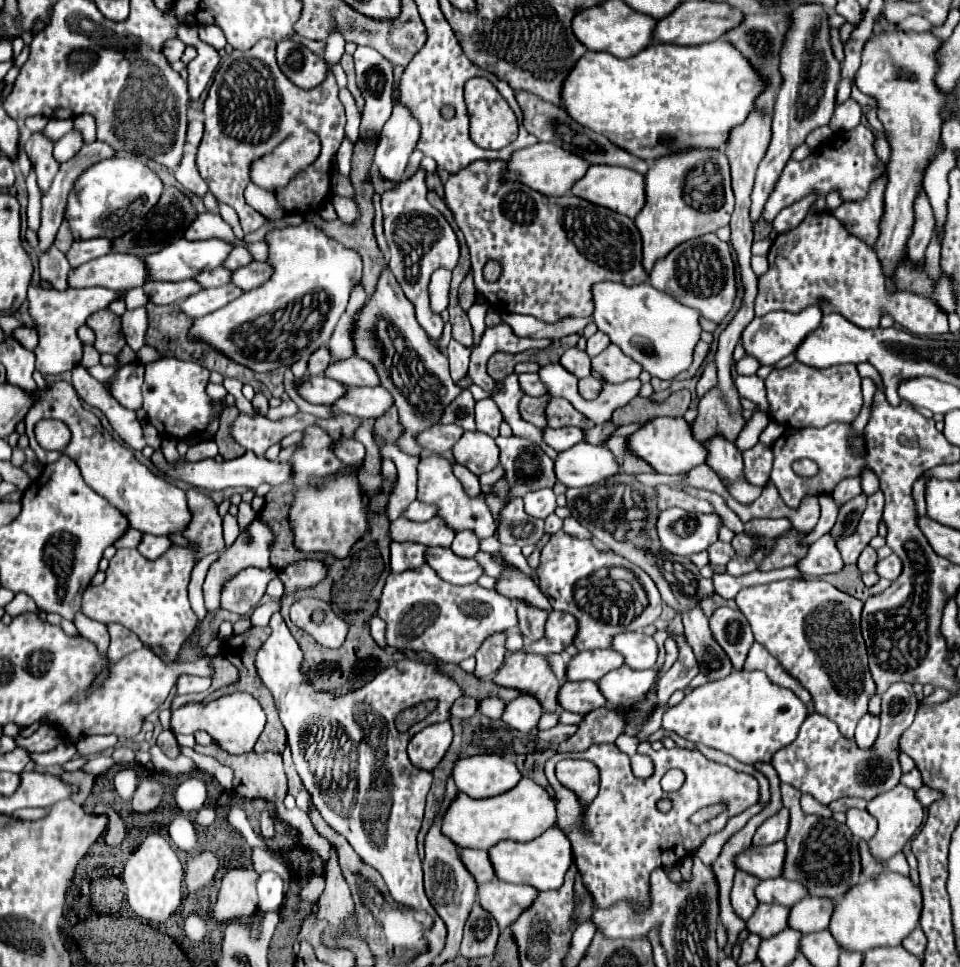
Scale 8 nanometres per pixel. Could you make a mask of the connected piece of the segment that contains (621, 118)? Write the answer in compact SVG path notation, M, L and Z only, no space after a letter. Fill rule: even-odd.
M716 39L704 45L680 47L652 43L646 51L630 59L618 59L610 53L588 51L566 77L562 87L562 103L570 117L594 133L604 135L624 151L654 161L666 155L684 153L688 149L720 149L726 145L730 131L742 125L756 107L758 95L766 89L766 79L752 63L726 39Z

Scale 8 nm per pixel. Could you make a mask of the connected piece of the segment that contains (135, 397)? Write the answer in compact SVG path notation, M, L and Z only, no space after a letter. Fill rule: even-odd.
M134 361L118 369L118 373L112 379L108 379L104 385L108 387L108 391L118 403L130 409L140 409L142 407L142 379L144 379L144 365L140 361Z

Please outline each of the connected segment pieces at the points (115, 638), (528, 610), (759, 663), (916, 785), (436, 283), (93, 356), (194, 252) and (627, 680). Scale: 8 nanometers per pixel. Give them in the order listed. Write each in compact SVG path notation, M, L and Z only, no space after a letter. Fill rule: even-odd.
M108 623L108 633L110 633L110 647L108 647L108 659L110 663L120 661L124 655L142 649L142 641L126 627L118 623Z
M518 601L518 631L528 641L538 641L544 635L544 623L548 619L548 611L538 609L530 603Z
M754 643L754 645L752 645L744 669L748 669L748 671L762 669L770 679L774 679L774 683L778 683L780 687L792 689L804 703L810 703L810 701L812 701L810 693L800 685L800 681L798 681L798 679L792 679L792 675L790 675L790 673L766 651L766 647L760 645L760 643Z
M912 769L910 773L904 773L902 779L900 779L902 785L910 787L910 789L920 789L922 787L922 777L920 777L920 771L918 769Z
M438 269L430 279L430 305L434 311L442 313L448 307L448 291L450 291L450 271Z
M84 344L83 345L83 356L80 364L89 369L100 363L100 353L94 348L93 345Z
M178 239L176 243L170 243L170 247L164 247L162 251L148 255L146 265L150 267L150 277L152 281L182 281L182 279L192 279L202 271L212 271L216 267L222 267L224 261L228 259L230 251L234 245L222 241L222 239L206 239L206 241L188 241L188 239Z
M620 667L618 671L610 671L610 675L602 677L598 685L608 699L608 705L614 707L614 705L644 697L654 687L656 679L658 679L656 669L636 671L630 667Z

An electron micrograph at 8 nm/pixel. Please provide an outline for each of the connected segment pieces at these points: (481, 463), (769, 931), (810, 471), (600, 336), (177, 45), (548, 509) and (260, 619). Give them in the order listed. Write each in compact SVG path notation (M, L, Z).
M468 431L454 445L454 457L474 475L482 475L492 471L500 463L500 449L490 435L480 431Z
M760 903L754 915L748 919L746 927L750 933L758 933L762 939L766 939L788 927L788 915L790 915L790 907Z
M800 459L792 465L793 470L801 477L812 477L818 473L818 466L810 459Z
M596 331L592 337L588 337L588 347L586 347L586 353L590 355L590 357L594 357L594 355L598 355L606 345L610 343L610 339L606 339L606 335L602 333L602 331Z
M168 39L166 45L164 45L164 57L166 57L170 63L174 63L174 61L178 61L178 59L182 57L184 49L186 49L186 45L184 45L180 39Z
M550 487L538 489L538 491L530 491L524 497L524 509L526 509L528 515L532 515L536 519L546 519L556 509L556 495L554 495L554 491Z
M272 601L272 603L258 605L258 607L254 609L252 617L250 617L250 619L252 619L252 625L254 625L254 627L264 627L264 625L268 625L270 617L272 617L276 611L280 611L280 601Z

